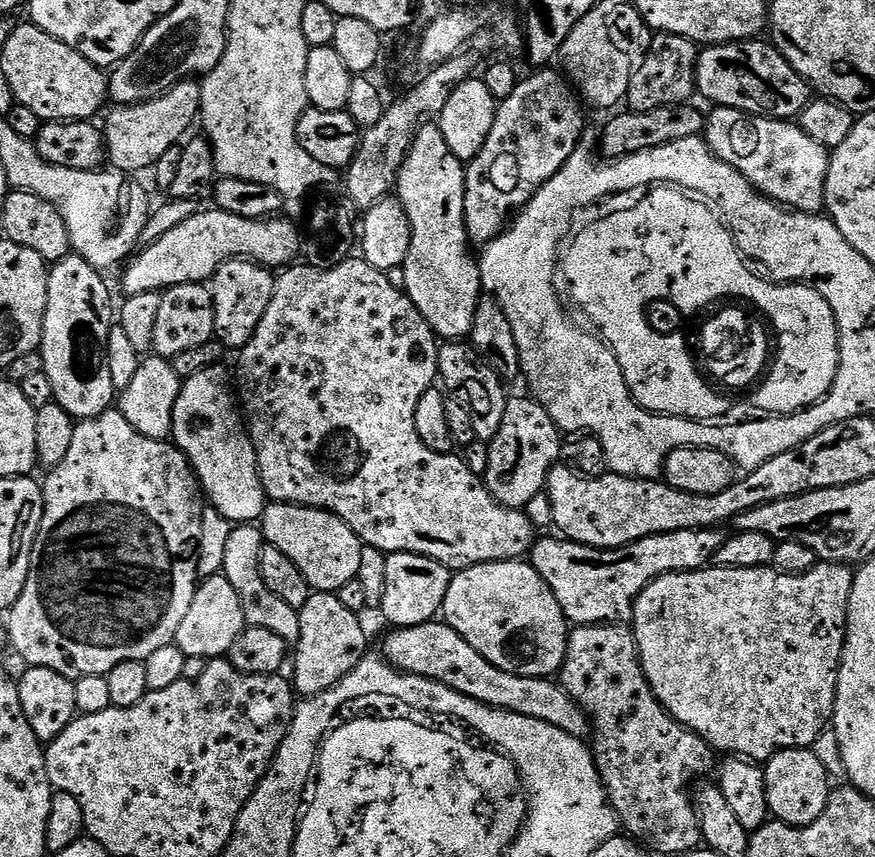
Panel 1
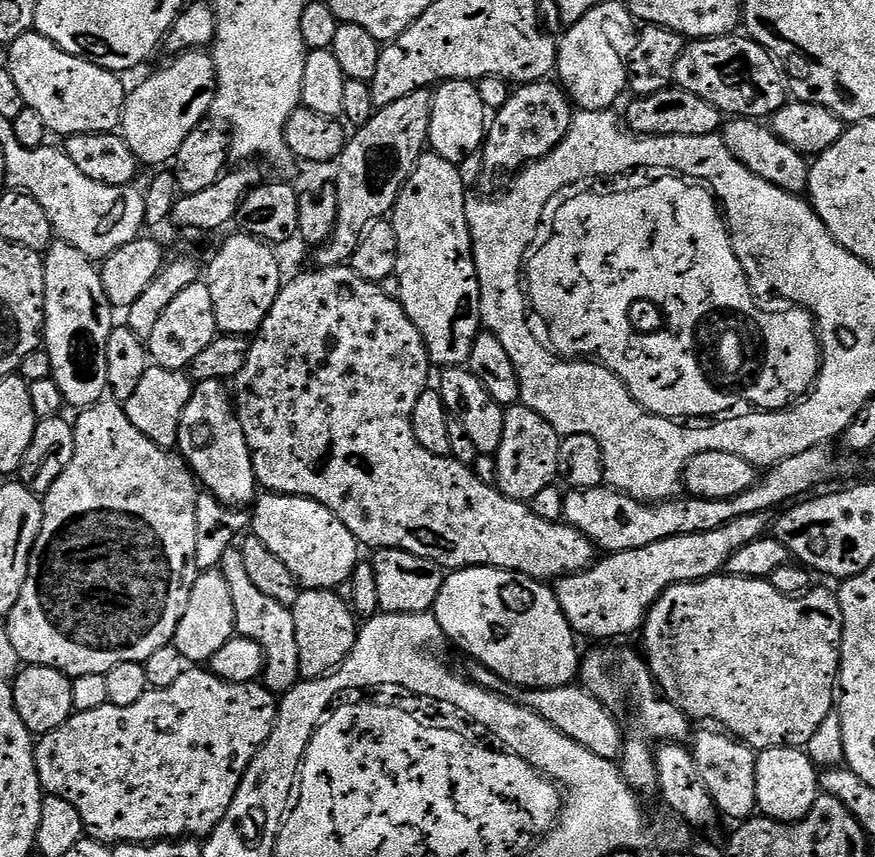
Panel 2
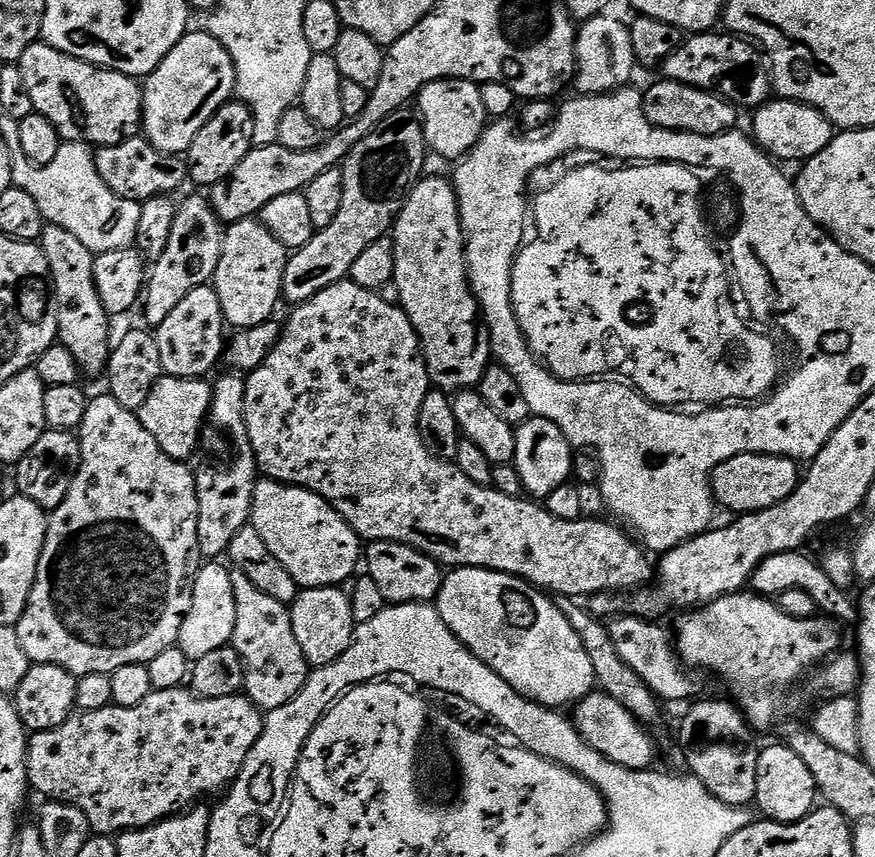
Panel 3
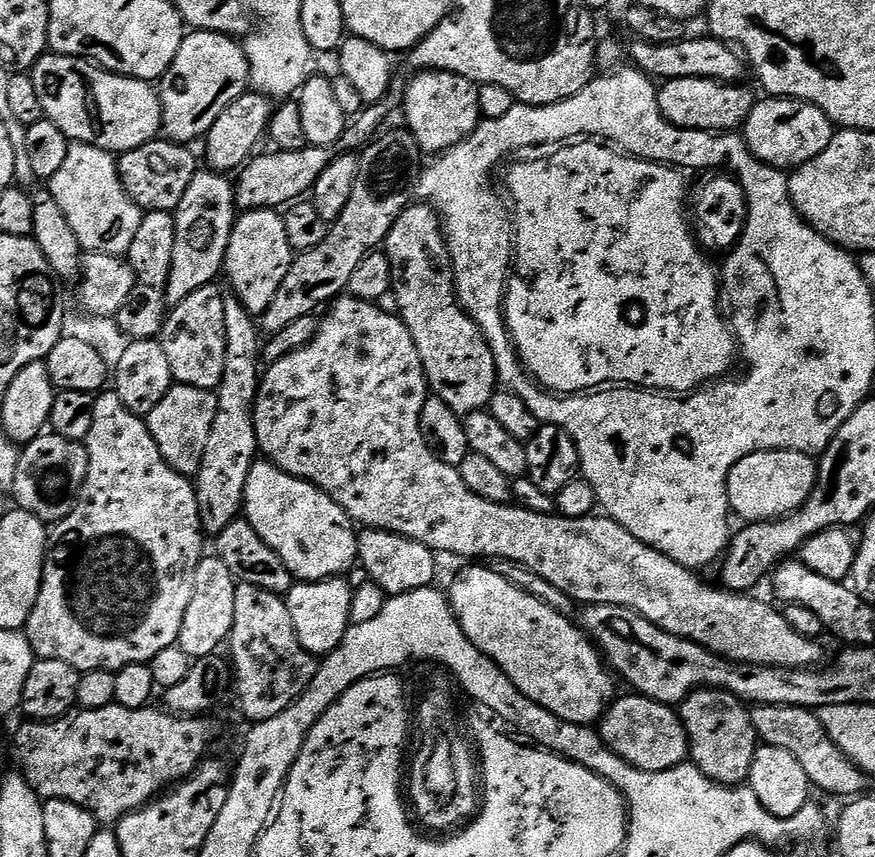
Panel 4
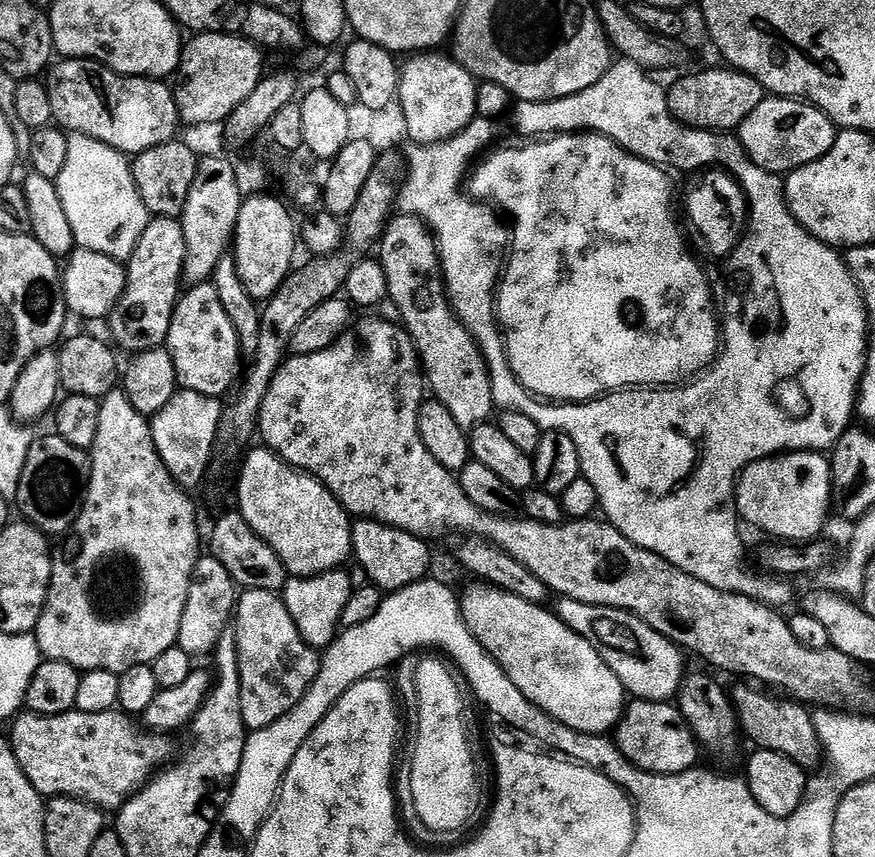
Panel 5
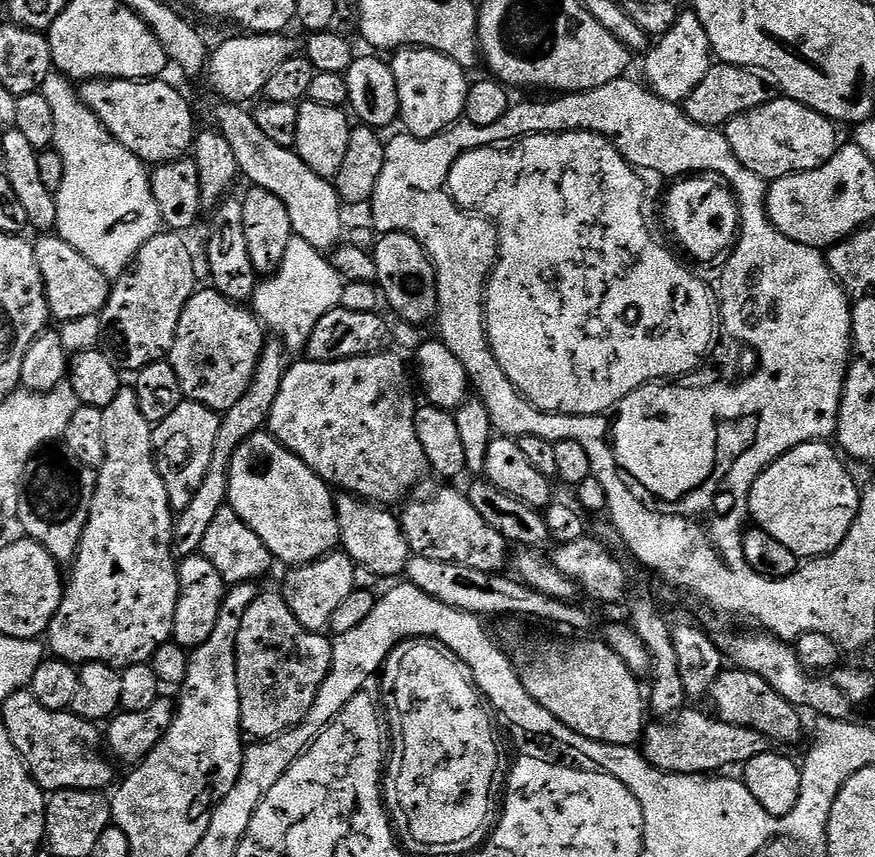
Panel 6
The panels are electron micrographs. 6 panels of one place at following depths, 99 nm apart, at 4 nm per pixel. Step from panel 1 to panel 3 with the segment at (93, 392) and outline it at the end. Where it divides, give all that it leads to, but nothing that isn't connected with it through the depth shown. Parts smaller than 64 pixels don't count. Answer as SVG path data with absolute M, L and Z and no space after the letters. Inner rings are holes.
M48 224L38 241L46 254L46 262L52 271L52 285L56 291L58 306L58 340L74 354L81 373L85 377L103 377L108 371L108 355L114 347L114 335L108 329L110 317L102 306L98 286L94 280L94 254L70 230L57 224Z

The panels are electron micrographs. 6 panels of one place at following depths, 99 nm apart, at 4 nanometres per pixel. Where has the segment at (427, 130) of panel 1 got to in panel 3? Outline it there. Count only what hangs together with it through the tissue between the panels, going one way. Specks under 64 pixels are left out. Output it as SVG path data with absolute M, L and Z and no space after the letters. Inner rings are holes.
M425 175L408 193L390 239L394 246L394 278L398 286L400 307L420 335L420 347L428 364L429 381L439 391L449 394L467 392L479 385L493 359L487 331L482 330L480 303L468 281L468 258L464 253L464 231L460 229L460 207L456 186L451 179Z

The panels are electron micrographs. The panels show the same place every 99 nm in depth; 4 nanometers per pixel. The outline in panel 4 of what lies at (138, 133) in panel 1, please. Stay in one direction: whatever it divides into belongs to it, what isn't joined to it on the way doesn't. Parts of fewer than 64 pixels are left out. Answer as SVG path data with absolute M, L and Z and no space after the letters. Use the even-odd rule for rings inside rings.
M189 31L182 46L178 46L178 54L174 54L174 62L158 81L163 135L173 144L187 145L207 136L210 126L218 122L218 114L249 91L249 74L250 66L239 39L217 32Z

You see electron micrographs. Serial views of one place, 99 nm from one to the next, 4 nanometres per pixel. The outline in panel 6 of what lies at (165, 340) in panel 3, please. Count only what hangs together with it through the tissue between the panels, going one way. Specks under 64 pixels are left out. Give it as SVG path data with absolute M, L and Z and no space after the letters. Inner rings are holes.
M211 286L201 287L186 302L182 310L182 318L178 318L178 330L174 334L174 346L166 357L174 366L174 374L178 374L178 382L182 386L185 397L193 404L201 404L217 414L223 414L246 394L252 376L260 361L260 350L266 343L265 329L261 321L247 307L228 300L218 294Z

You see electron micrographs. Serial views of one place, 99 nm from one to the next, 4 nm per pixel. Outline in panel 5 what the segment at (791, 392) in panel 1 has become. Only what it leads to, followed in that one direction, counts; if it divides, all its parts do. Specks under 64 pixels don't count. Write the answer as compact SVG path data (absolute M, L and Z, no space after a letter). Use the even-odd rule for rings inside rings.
M593 131L583 134L557 134L551 138L540 138L525 144L528 144L525 148L504 148L501 152L489 151L475 165L466 184L467 195L473 201L487 202L501 213L504 211L512 215L512 224L510 223L512 253L509 256L507 253L506 267L498 281L494 311L503 337L504 355L508 365L512 367L513 374L516 375L517 382L531 392L533 397L544 402L587 402L609 392L637 386L676 386L681 382L691 381L697 374L703 373L718 355L718 349L722 344L722 332L718 327L717 313L716 316L712 313L712 292L708 289L708 280L704 277L703 270L684 253L684 240L680 237L675 222L672 221L672 192L668 189L669 173L658 164L651 164L642 158L631 156L624 148L619 148L609 136L597 136ZM628 303L636 307L636 325L624 321L624 307Z

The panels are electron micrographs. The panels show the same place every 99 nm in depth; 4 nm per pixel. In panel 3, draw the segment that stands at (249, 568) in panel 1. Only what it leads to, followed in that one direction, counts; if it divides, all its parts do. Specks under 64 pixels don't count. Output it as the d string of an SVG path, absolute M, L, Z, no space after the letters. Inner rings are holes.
M233 571L232 581L238 623L234 626L230 647L244 663L243 695L267 714L278 710L278 706L286 706L286 702L306 686L310 665L302 654L302 646L298 646L298 637L294 635L289 605L270 598L270 594L262 594L246 574Z

